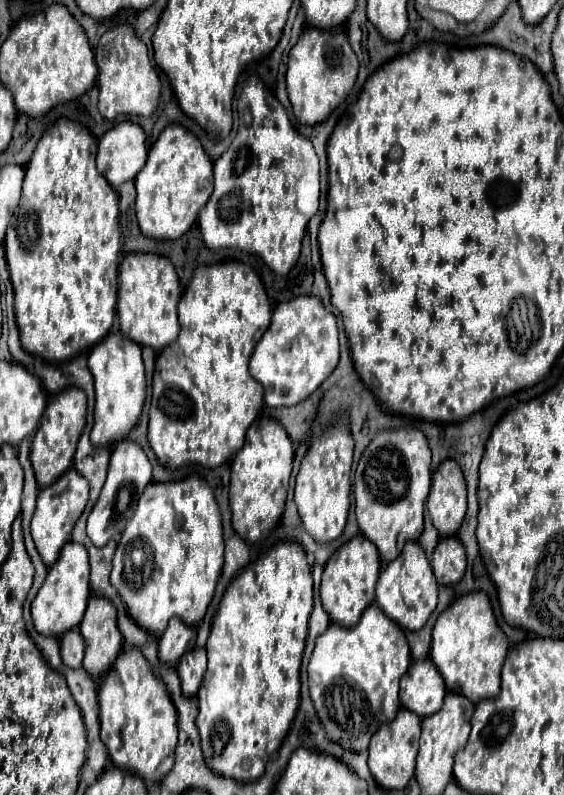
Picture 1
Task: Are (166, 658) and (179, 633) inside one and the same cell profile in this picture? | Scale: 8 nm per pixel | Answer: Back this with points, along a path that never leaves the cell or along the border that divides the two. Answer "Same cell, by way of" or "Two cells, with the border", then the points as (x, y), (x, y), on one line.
Same cell, by way of (166, 649), (173, 635)

